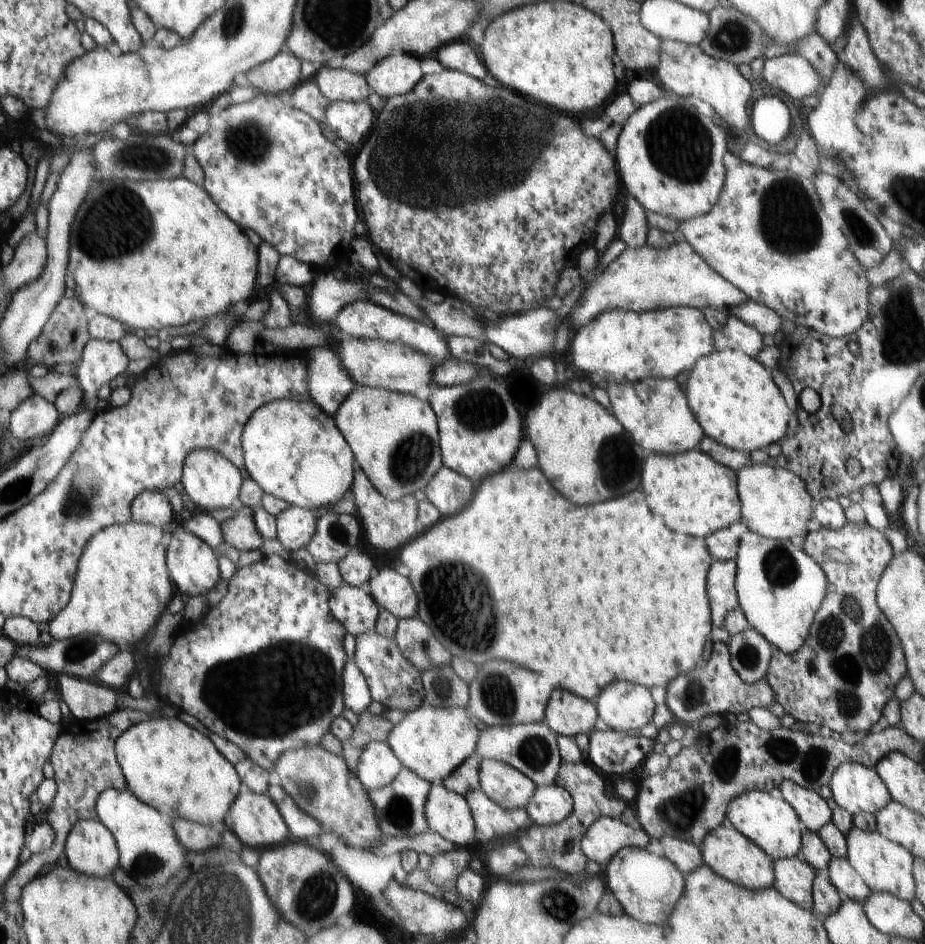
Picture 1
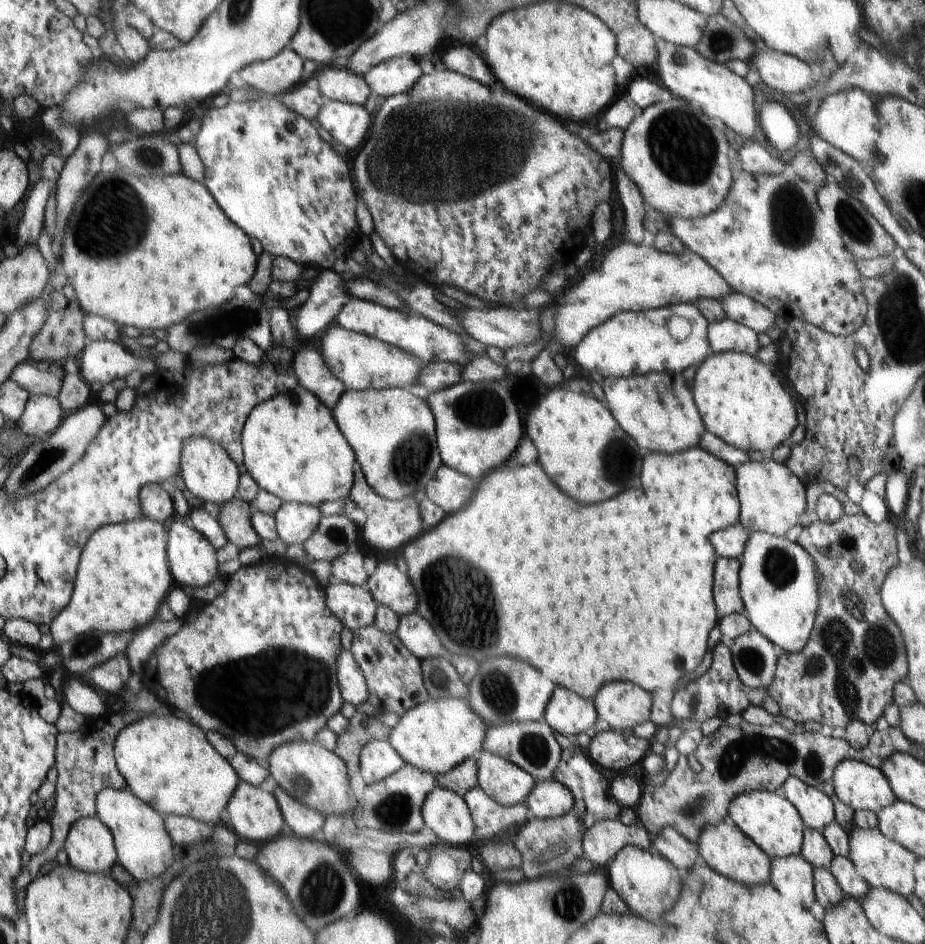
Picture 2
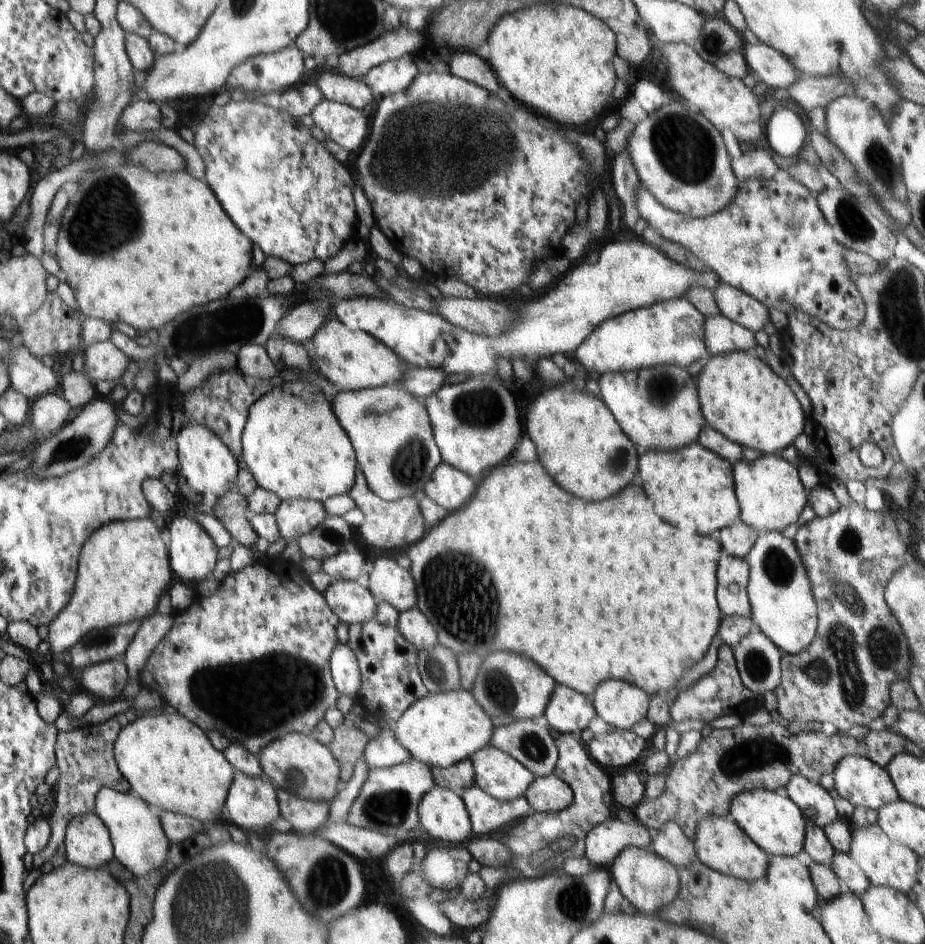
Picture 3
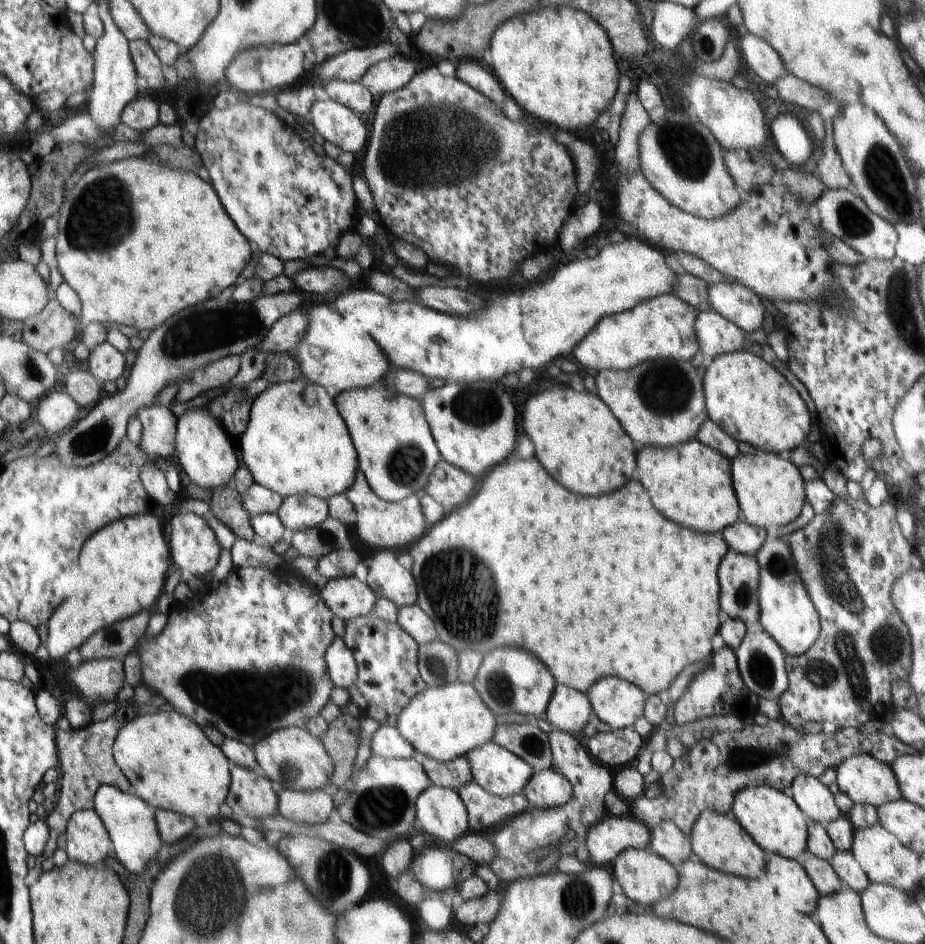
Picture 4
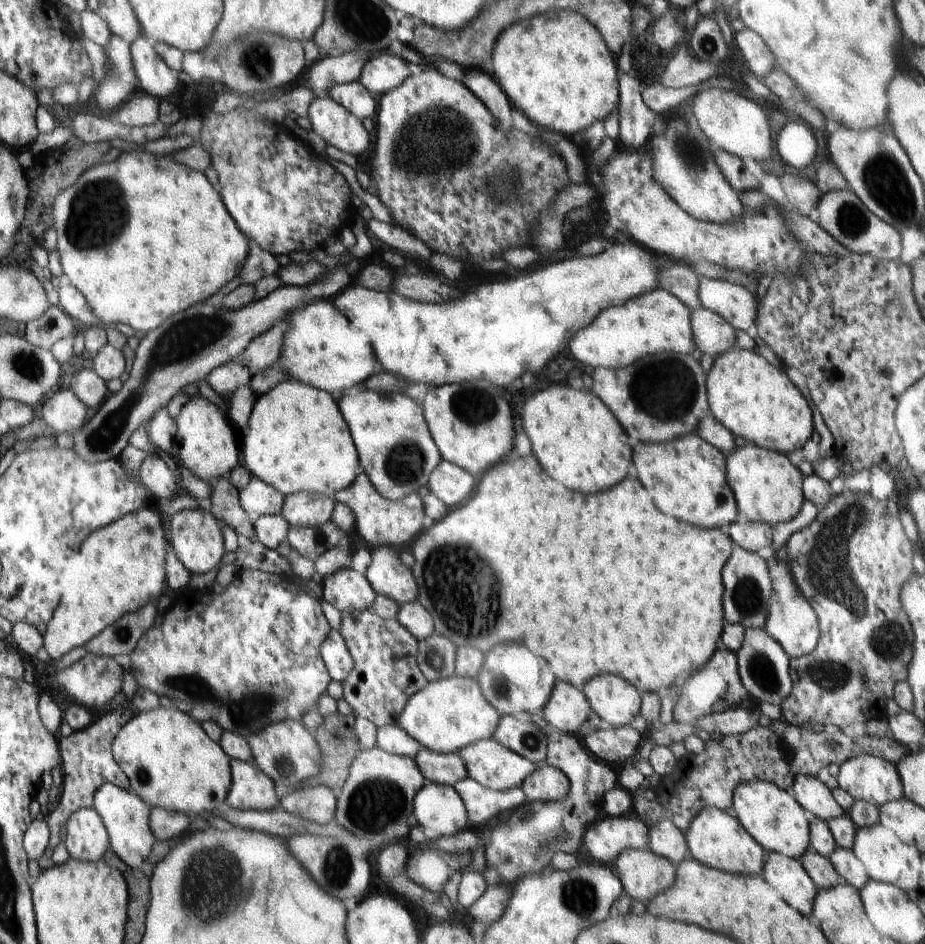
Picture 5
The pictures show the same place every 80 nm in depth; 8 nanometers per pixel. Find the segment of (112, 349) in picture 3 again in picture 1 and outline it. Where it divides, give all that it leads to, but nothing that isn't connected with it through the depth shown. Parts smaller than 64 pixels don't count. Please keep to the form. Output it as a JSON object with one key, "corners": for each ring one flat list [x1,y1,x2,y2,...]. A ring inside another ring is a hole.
{"corners":[[92,338,86,344,82,363,73,370,77,383,85,392,83,406,95,411,99,401,98,390,120,374,126,373,129,362,119,342]]}

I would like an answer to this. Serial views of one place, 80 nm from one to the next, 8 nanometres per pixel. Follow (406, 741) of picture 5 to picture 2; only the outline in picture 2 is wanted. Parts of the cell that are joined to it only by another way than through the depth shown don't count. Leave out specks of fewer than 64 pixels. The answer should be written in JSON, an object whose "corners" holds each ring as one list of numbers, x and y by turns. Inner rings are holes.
{"corners":[[374,739,366,743,360,754,360,774,368,786,388,779,405,764,405,759,389,739]]}

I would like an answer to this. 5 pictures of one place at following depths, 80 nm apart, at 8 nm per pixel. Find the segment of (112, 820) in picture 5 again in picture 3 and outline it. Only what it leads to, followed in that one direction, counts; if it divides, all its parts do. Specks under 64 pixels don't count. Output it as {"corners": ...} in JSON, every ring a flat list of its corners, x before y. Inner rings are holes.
{"corners":[[102,787,100,793,96,796,96,816,102,820,102,824,106,826,108,834,110,834,110,840,112,840,112,852,114,852,114,858,110,860,110,863,114,863,114,860,118,860,132,876,146,876,150,870,157,870,160,866,164,866,166,860,166,854,168,854,169,837,165,835,165,829,160,828,160,818,156,816,145,801,136,794,120,794,117,790,108,787]]}

